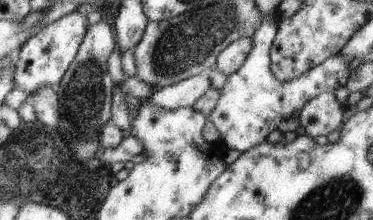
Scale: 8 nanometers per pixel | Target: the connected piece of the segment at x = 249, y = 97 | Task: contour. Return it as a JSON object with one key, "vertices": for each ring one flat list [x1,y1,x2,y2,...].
{"vertices":[[278,17,262,18,261,25,252,33,249,41,252,43,245,61,231,75,228,75,223,88,218,91,217,103,211,113,205,118,211,121,217,129,222,145,245,151,261,143,267,134,276,129,278,123,289,117,297,115,303,104,321,92,331,92,347,81,349,69,348,61,343,61,339,53,324,59,319,65,312,67,311,71,302,73,295,80,280,82,270,72,269,50,276,34]]}

